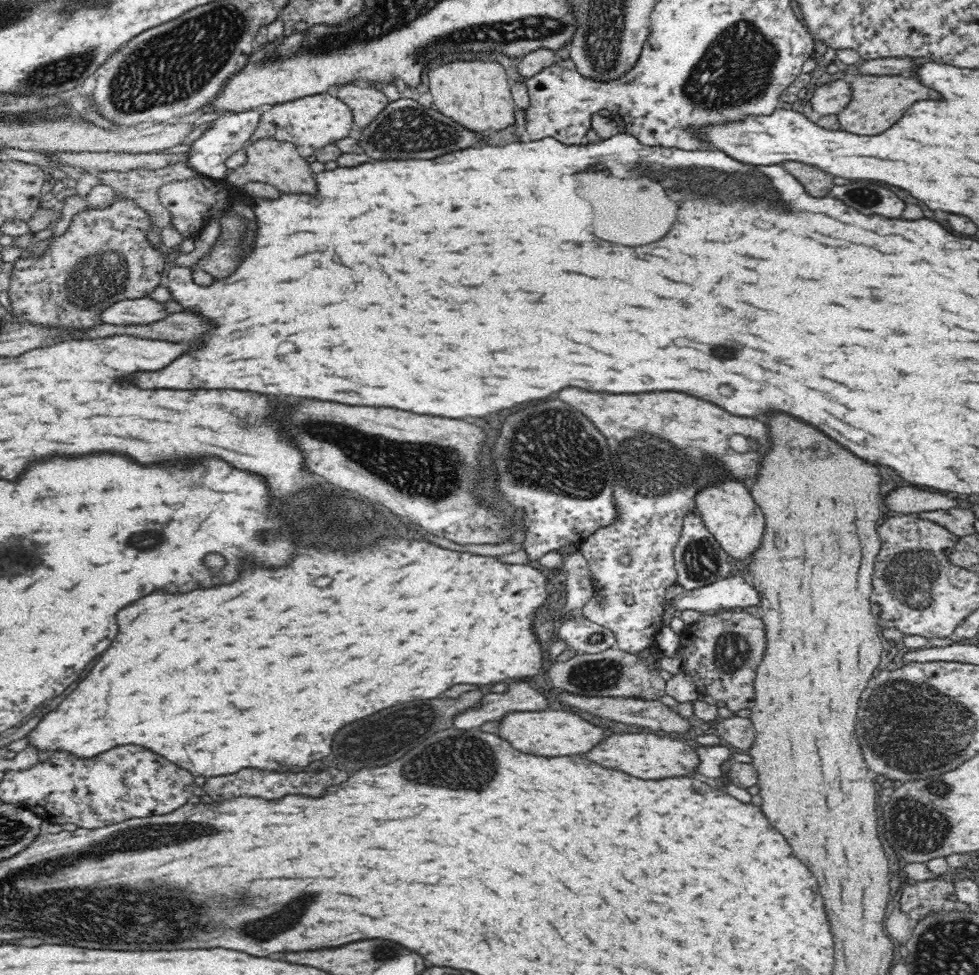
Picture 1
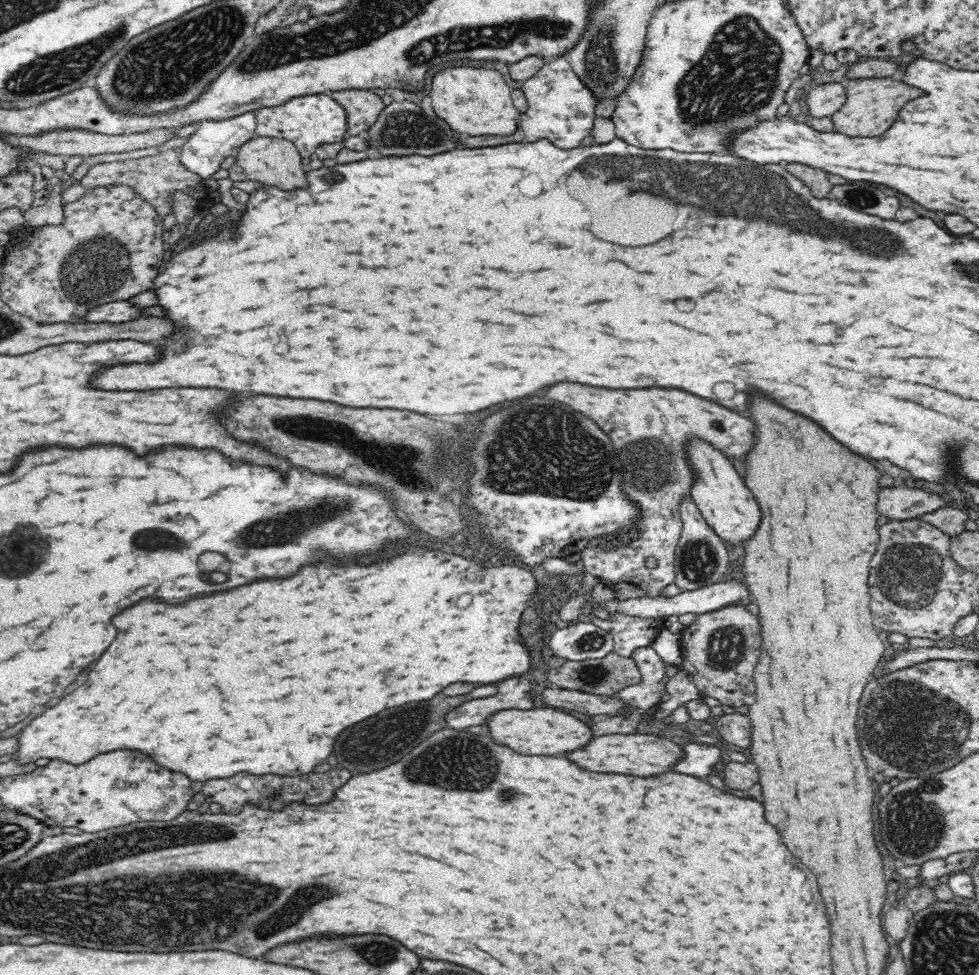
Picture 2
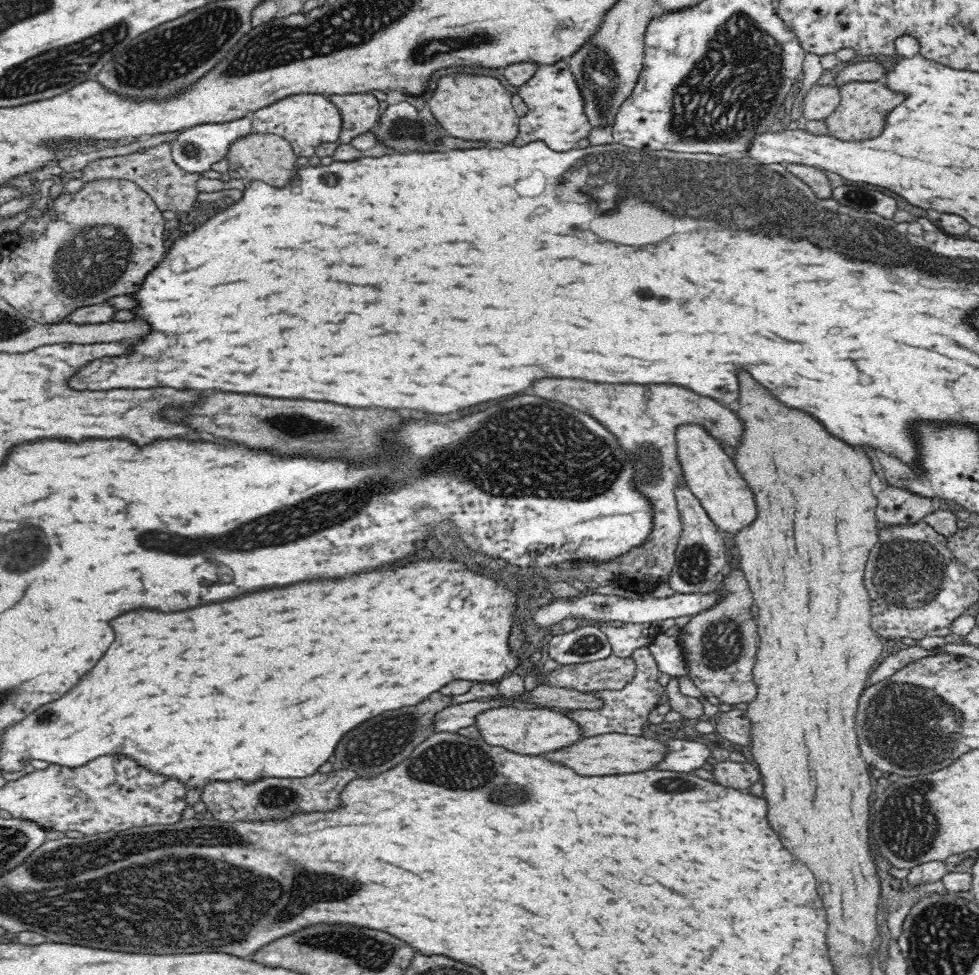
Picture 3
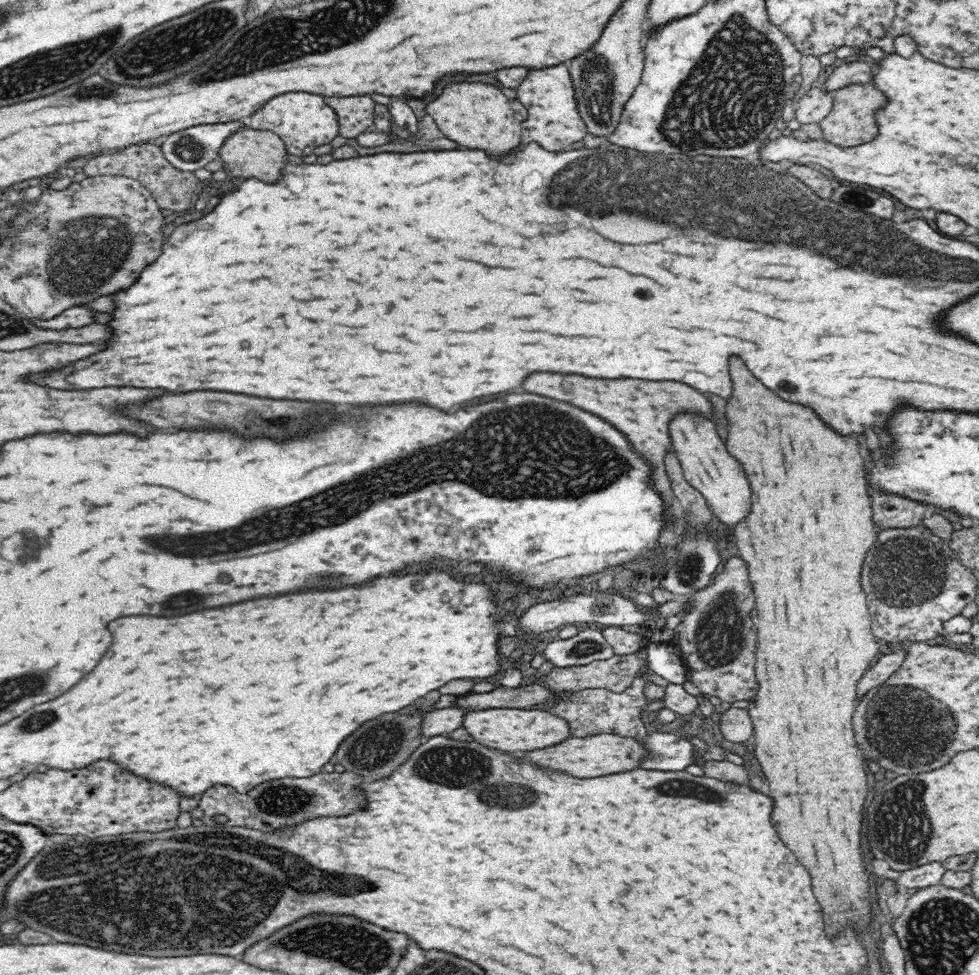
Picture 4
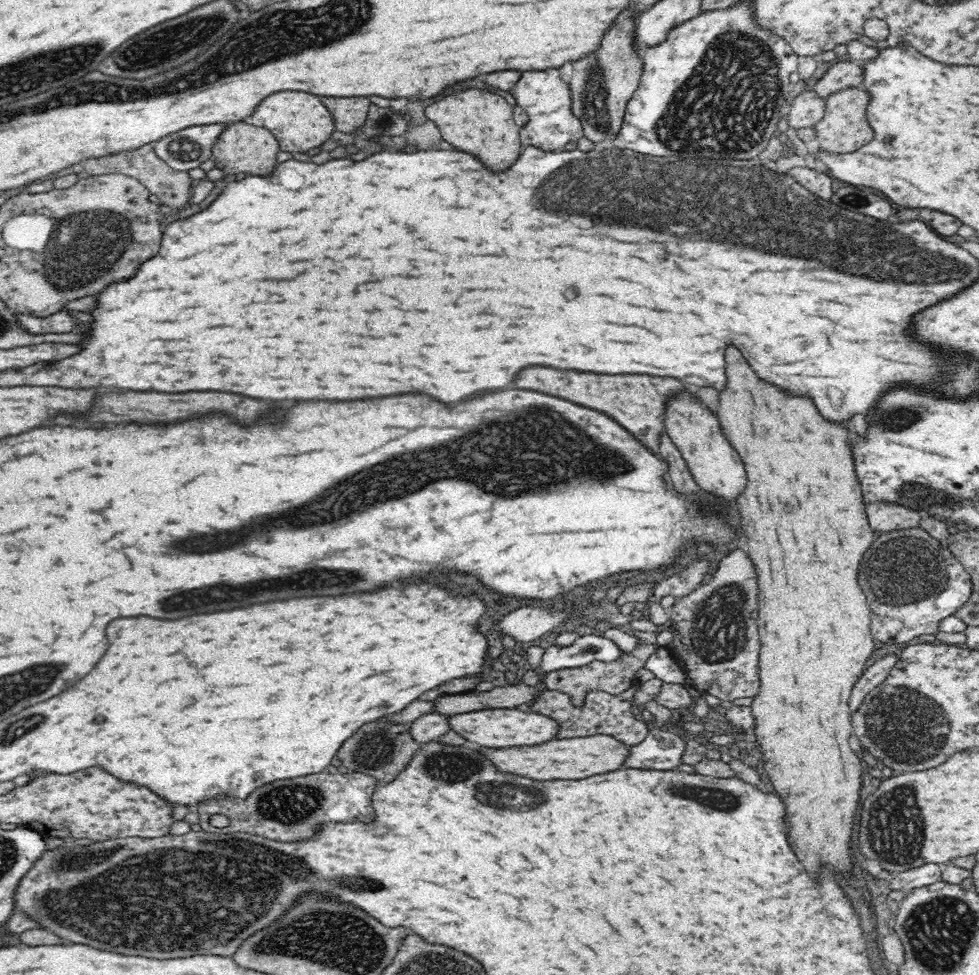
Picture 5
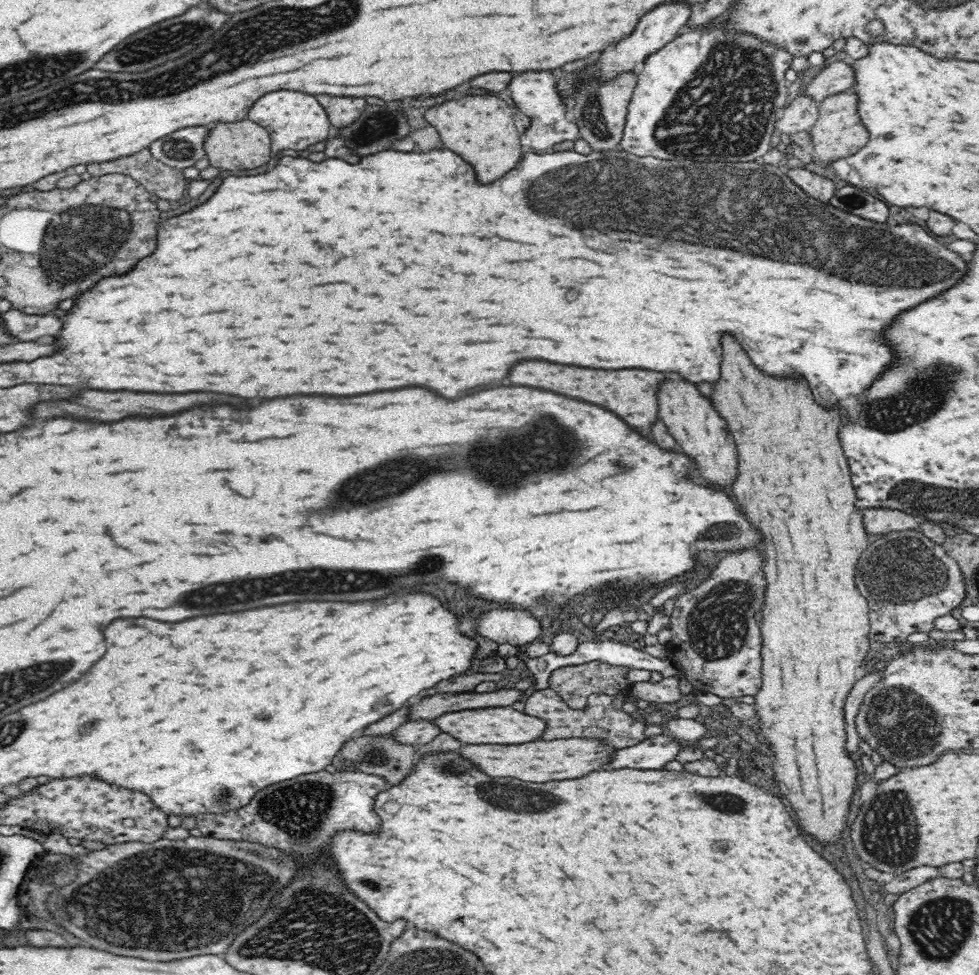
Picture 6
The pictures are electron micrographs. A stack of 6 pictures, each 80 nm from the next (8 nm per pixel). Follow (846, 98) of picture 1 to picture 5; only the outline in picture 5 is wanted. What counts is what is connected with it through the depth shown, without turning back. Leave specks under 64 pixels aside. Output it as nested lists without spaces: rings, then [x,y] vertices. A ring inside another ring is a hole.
[[[803,91],[793,99],[786,114],[788,127],[798,128],[814,127],[824,116],[825,99],[818,97],[814,91]]]

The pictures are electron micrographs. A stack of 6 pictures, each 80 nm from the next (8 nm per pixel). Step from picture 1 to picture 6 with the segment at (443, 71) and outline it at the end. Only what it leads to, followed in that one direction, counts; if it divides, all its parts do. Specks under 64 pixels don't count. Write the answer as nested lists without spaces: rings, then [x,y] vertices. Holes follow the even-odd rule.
[[[487,94],[486,96],[464,96],[459,100],[444,101],[438,106],[429,108],[425,117],[426,122],[440,132],[444,146],[448,150],[460,154],[468,164],[474,166],[478,182],[490,184],[490,182],[502,178],[506,172],[510,172],[518,164],[518,160],[522,158],[521,134],[514,126],[514,115],[515,111],[505,101]]]

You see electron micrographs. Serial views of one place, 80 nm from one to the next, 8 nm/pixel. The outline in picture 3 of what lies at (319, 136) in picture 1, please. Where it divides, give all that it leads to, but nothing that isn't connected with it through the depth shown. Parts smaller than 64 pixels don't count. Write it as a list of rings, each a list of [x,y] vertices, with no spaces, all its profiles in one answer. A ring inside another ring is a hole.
[[[292,94],[274,104],[247,114],[254,133],[274,134],[290,142],[296,156],[310,157],[322,142],[336,142],[341,134],[342,115],[336,105],[321,94]]]

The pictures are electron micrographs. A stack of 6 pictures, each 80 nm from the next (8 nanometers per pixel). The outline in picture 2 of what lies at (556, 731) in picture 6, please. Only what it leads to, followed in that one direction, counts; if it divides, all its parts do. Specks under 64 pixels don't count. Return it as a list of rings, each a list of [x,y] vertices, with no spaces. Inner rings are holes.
[[[651,647],[637,648],[631,654],[637,668],[639,669],[640,682],[632,684],[614,692],[612,697],[616,697],[618,701],[622,701],[622,710],[618,714],[591,714],[587,716],[586,725],[590,726],[593,737],[602,736],[602,734],[634,734],[638,729],[638,725],[646,722],[648,714],[661,702],[660,699],[666,693],[665,684],[662,683],[662,676],[666,674],[665,664],[662,662],[660,655]]]

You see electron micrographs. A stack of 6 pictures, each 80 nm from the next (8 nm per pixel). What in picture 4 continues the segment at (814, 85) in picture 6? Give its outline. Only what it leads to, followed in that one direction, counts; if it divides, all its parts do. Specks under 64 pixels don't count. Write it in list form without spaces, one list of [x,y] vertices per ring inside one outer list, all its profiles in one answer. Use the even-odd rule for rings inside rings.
[[[863,60],[842,63],[829,74],[821,88],[833,94],[835,91],[853,84],[870,83],[872,70],[874,70],[874,65]]]

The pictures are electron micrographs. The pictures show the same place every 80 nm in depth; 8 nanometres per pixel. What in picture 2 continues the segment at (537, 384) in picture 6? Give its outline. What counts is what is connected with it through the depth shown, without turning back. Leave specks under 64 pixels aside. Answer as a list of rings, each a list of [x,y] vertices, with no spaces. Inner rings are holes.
[[[562,382],[548,386],[544,396],[564,402],[578,412],[590,416],[614,442],[618,458],[624,462],[624,492],[642,510],[638,538],[616,550],[596,550],[592,544],[582,552],[586,572],[600,578],[613,591],[615,598],[642,598],[660,596],[662,588],[674,583],[675,552],[683,529],[678,512],[680,498],[690,493],[692,467],[684,460],[684,444],[688,438],[697,436],[708,440],[714,448],[720,448],[728,458],[744,460],[744,454],[752,448],[754,422],[738,416],[736,412],[692,396],[684,390],[666,388],[630,388],[610,390],[592,388],[574,382]],[[646,558],[656,558],[656,568],[646,567]]]

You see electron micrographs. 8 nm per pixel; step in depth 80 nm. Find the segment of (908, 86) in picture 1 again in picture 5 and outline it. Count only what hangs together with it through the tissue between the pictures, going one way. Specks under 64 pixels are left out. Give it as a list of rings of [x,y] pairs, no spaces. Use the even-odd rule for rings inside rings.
[[[862,87],[847,88],[827,96],[824,102],[824,116],[814,126],[820,152],[826,152],[831,156],[856,152],[856,148],[862,148],[874,138],[872,128],[866,122],[868,102],[870,102],[870,95]]]

